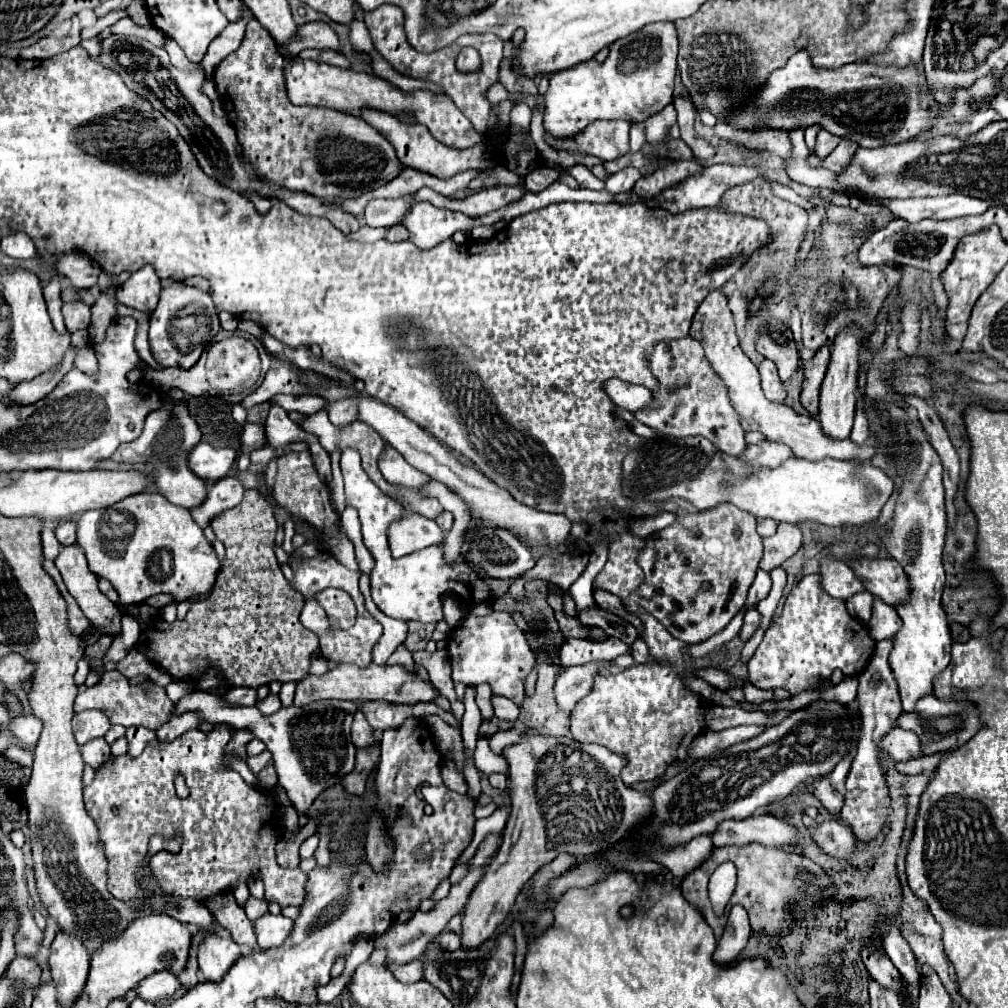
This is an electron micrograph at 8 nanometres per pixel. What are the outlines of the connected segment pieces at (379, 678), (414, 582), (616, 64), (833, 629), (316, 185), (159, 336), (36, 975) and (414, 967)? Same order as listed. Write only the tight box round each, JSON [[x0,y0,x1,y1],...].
[[296,664,440,706],[364,534,492,622],[544,22,678,138],[748,574,874,696],[214,18,404,202],[150,280,220,370],[6,956,42,988],[388,960,424,982]]

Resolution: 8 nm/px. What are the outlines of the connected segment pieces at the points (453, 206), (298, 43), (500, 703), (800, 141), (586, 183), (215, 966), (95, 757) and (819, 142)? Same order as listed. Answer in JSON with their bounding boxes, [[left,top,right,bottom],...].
[[418,182,524,218],[278,22,340,56],[490,694,520,720],[784,128,854,196],[566,166,604,190],[198,930,240,982],[82,738,110,770],[812,130,840,160]]

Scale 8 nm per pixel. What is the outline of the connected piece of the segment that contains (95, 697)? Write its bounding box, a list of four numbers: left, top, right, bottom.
[74,672,172,730]

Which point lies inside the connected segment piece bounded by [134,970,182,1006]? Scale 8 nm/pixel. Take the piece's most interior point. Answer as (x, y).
(159, 988)

